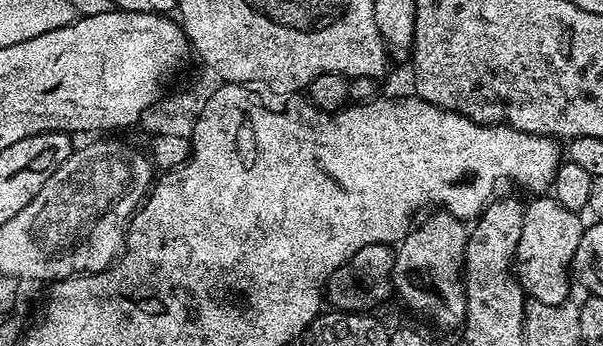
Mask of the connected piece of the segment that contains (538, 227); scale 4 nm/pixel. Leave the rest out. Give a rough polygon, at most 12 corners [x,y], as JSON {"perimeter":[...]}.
{"perimeter":[[539,195],[523,210],[515,275],[561,305],[585,225]]}

